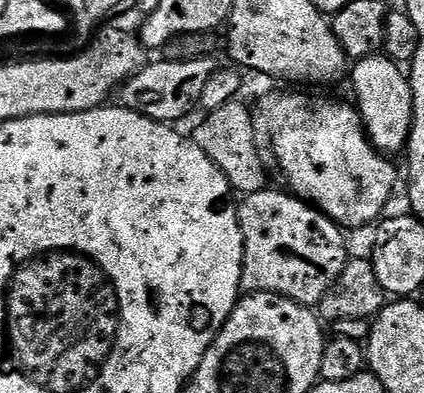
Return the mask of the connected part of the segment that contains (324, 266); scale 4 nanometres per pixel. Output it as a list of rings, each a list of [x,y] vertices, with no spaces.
[[[272,189],[249,194],[238,206],[244,233],[243,289],[253,294],[281,294],[303,306],[319,307],[349,262],[345,231],[303,198]]]

